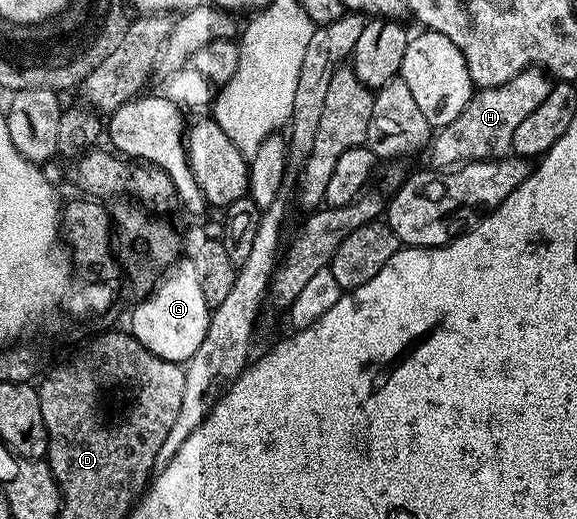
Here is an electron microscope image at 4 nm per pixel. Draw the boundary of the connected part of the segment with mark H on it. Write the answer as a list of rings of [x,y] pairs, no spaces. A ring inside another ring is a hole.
[[[541,66],[525,67],[512,81],[504,81],[499,87],[484,87],[475,90],[468,105],[446,127],[437,128],[429,144],[430,159],[435,168],[453,169],[463,163],[475,163],[485,159],[500,159],[511,154],[512,133],[520,126],[520,121],[528,117],[548,97],[552,79]]]

